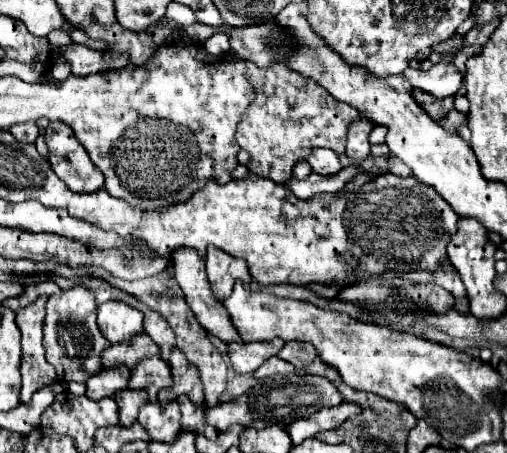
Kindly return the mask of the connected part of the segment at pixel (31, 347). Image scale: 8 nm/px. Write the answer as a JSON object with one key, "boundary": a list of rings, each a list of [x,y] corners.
{"boundary":[[[40,295],[34,303],[16,311],[16,323],[22,331],[20,401],[28,401],[36,389],[42,389],[44,385],[50,385],[56,381],[56,373],[44,359],[44,347],[42,347],[42,325],[46,317],[46,311],[44,311],[46,301],[48,301],[48,295]]]}

